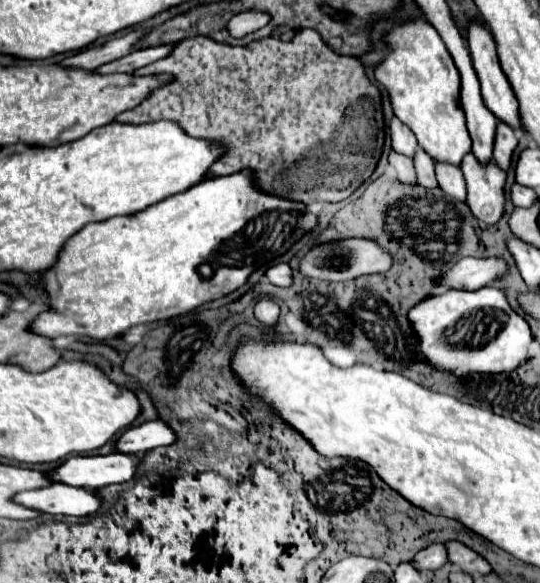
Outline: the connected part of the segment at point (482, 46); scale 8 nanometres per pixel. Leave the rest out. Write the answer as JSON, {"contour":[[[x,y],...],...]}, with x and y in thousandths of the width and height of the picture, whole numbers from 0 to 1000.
{"contour":[[[869,36],[865,46],[865,74],[869,74],[869,91],[872,91],[872,105],[876,105],[876,118],[887,132],[891,142],[891,160],[898,170],[898,180],[906,184],[906,190],[913,197],[920,197],[920,204],[943,211],[946,218],[965,221],[961,211],[961,184],[957,184],[957,170],[943,149],[943,139],[935,136],[935,125],[924,115],[924,101],[920,101],[920,87],[917,87],[917,70],[909,63],[909,57],[883,36]]]}

